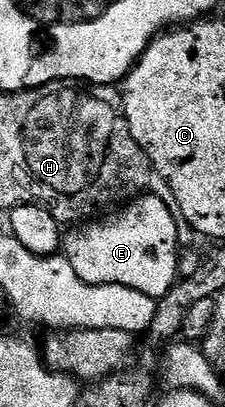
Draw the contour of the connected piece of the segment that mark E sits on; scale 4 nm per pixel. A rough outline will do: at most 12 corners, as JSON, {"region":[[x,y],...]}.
{"region":[[145,192],[70,229],[89,286],[159,300],[179,281],[175,211]]}

